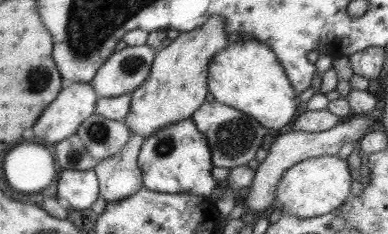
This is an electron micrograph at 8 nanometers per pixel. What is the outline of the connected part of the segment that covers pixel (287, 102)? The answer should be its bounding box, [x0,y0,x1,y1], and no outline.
[208,38,300,133]

